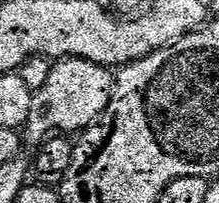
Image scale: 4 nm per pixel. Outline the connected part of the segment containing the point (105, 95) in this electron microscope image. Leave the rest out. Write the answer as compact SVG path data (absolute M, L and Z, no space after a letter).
M62 59L51 68L44 87L35 92L32 99L32 111L24 126L27 142L42 143L51 135L74 135L77 129L89 130L108 107L114 90L115 74L107 66L91 61Z

